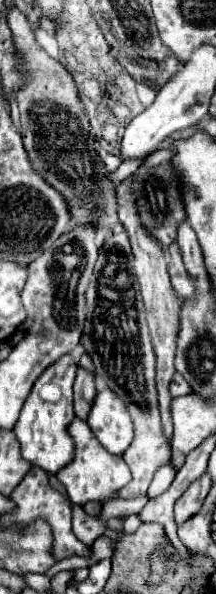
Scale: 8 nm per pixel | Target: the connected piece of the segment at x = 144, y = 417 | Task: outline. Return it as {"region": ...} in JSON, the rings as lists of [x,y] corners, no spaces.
{"region":[[[127,231],[113,233],[99,249],[99,259],[93,269],[91,285],[87,289],[87,321],[81,337],[81,345],[95,363],[97,377],[105,379],[107,387],[127,403],[127,411],[133,419],[135,437],[129,449],[123,453],[133,473],[133,481],[119,489],[117,499],[135,499],[147,493],[147,487],[159,467],[169,463],[171,445],[163,433],[161,413],[155,389],[155,351],[149,341],[149,329],[145,321],[143,301],[139,295],[139,281],[131,267],[133,251]]]}

